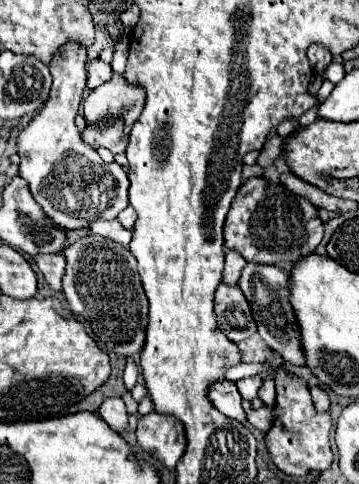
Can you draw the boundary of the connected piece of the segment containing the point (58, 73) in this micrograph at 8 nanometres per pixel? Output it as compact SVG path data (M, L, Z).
M69 42L51 60L53 86L43 110L19 134L19 176L29 182L31 194L43 212L63 228L85 228L93 220L115 220L129 206L129 178L121 164L103 162L99 154L83 144L73 124L85 88L85 48Z

